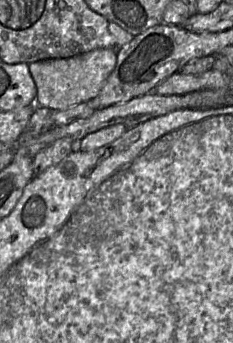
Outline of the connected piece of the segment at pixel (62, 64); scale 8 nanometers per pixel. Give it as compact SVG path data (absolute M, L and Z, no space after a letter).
M96 49L65 59L47 59L28 64L36 84L35 106L47 107L53 111L64 110L98 96L117 62L117 50Z

